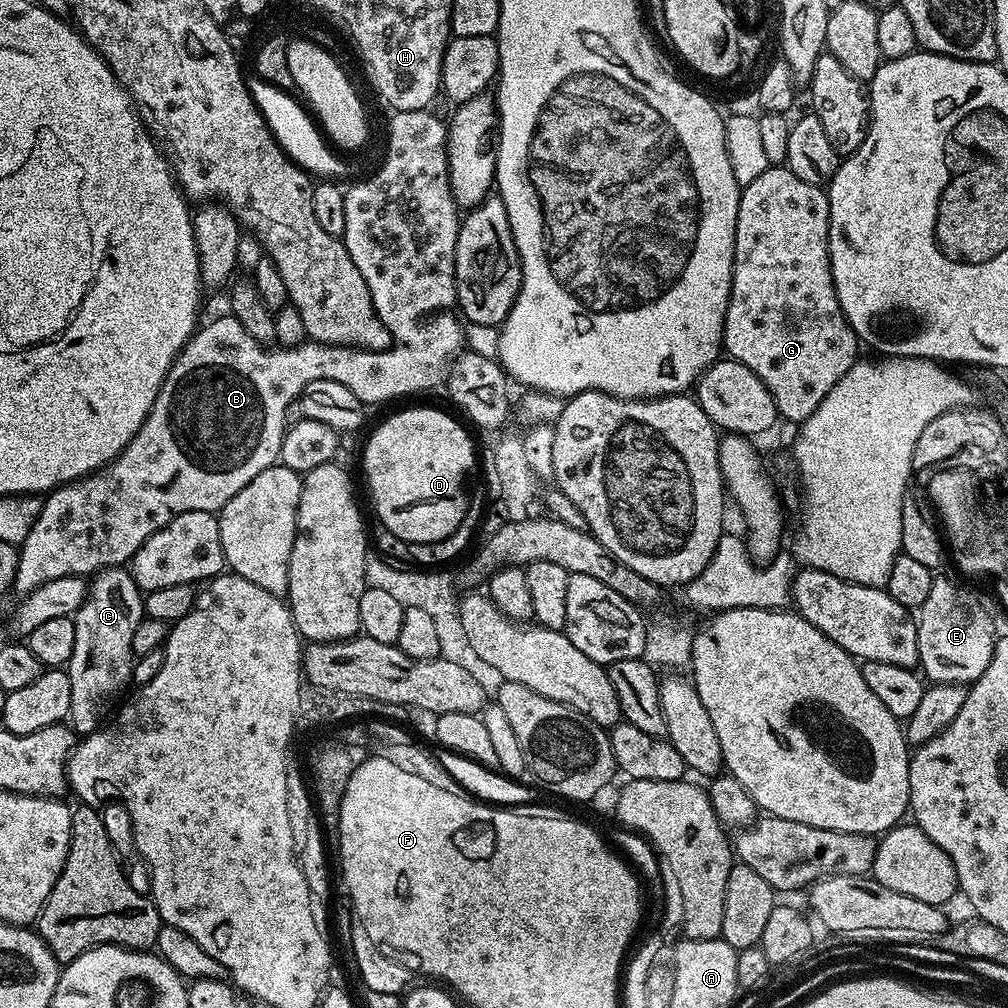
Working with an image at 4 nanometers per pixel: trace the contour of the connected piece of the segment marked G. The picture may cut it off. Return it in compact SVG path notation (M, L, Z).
M770 166L754 182L743 185L738 202L738 222L734 234L734 270L728 309L724 319L723 351L742 366L750 366L770 390L781 417L793 422L810 418L814 410L834 390L838 378L858 359L858 341L834 290L830 270L830 202L819 184L802 182L786 166Z

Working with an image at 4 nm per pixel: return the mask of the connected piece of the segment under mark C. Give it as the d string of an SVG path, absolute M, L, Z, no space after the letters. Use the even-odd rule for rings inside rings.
M105 568L93 575L88 598L73 615L74 651L66 671L71 690L68 720L77 735L85 736L97 731L105 721L104 716L119 701L118 696L131 683L134 632L145 617L143 597L127 569Z

